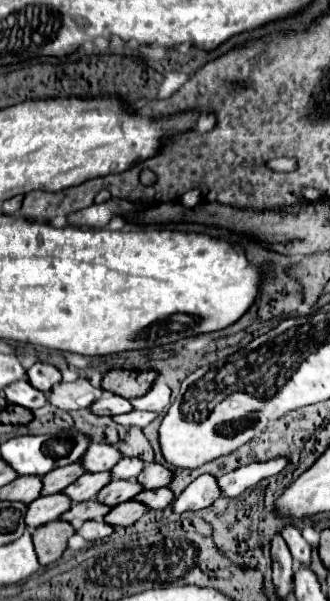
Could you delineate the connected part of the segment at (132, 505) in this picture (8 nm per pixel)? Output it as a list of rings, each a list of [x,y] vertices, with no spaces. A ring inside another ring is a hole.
[[[126,501],[122,505],[112,507],[112,511],[104,517],[104,521],[114,527],[118,527],[118,525],[128,527],[128,525],[134,525],[146,511],[148,511],[146,505],[142,505],[138,501]]]

